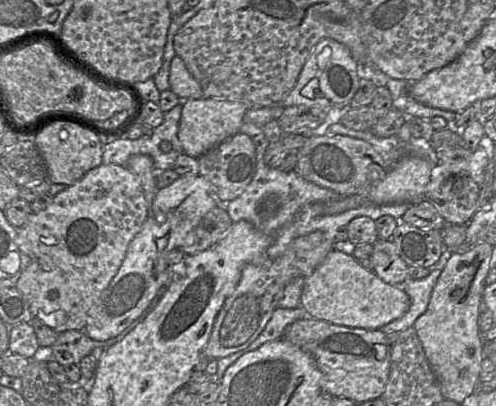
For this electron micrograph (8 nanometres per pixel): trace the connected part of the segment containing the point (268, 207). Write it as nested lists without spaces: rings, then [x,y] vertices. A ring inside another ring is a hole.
[[[243,122],[239,130],[240,133],[247,134],[251,137],[256,148],[256,172],[255,175],[244,190],[244,192],[230,201],[226,206],[226,210],[232,221],[238,222],[246,220],[250,222],[257,230],[273,236],[273,243],[268,248],[267,253],[269,259],[280,257],[288,248],[291,241],[295,238],[308,234],[313,231],[322,231],[328,240],[335,243],[336,234],[340,227],[345,227],[355,217],[367,216],[373,220],[377,220],[384,215],[390,215],[400,220],[405,211],[412,204],[393,203],[393,204],[364,204],[357,208],[349,209],[345,212],[334,215],[322,215],[313,218],[309,223],[298,223],[296,221],[297,214],[303,206],[315,202],[327,202],[338,199],[341,195],[336,192],[316,185],[307,181],[300,176],[295,170],[282,171],[279,168],[272,168],[265,163],[264,156],[270,142],[266,138],[262,128],[253,123]]]

